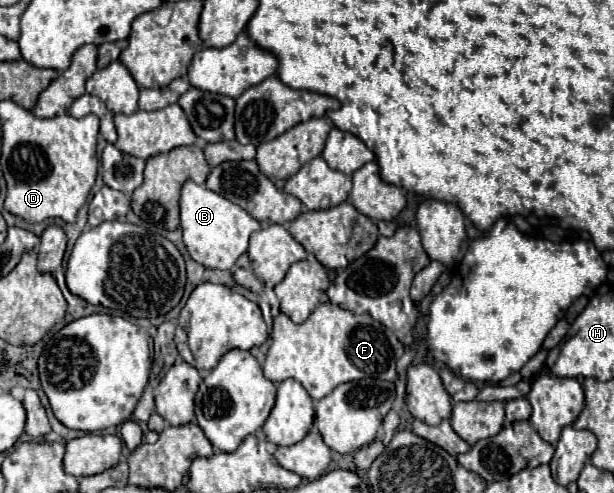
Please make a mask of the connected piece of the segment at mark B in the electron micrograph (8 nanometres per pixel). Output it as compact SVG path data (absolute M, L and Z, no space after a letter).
M188 180L182 186L180 198L180 228L184 230L184 244L190 256L206 266L218 270L230 270L236 258L248 250L248 238L252 232L260 230L260 222L252 218L244 208L226 200L224 196Z

